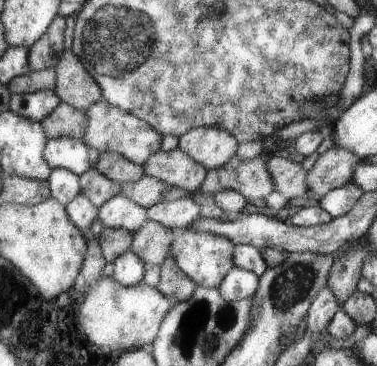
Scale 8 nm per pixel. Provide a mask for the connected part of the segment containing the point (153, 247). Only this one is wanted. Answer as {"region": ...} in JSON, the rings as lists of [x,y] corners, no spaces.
{"region":[[[147,220],[134,232],[134,244],[130,251],[135,253],[148,267],[161,265],[171,257],[171,243],[177,232],[159,223]]]}

